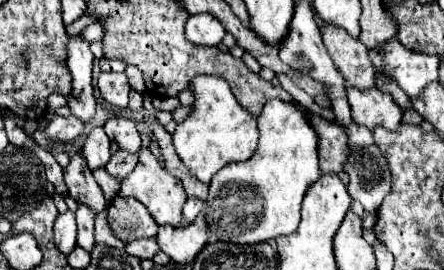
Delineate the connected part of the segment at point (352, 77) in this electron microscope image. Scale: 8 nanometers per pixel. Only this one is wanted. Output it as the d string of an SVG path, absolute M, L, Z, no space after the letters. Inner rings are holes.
M319 24L319 28L323 34L323 44L327 46L337 70L343 74L347 86L355 86L359 90L373 88L375 68L371 66L371 58L367 58L367 48L337 26Z

